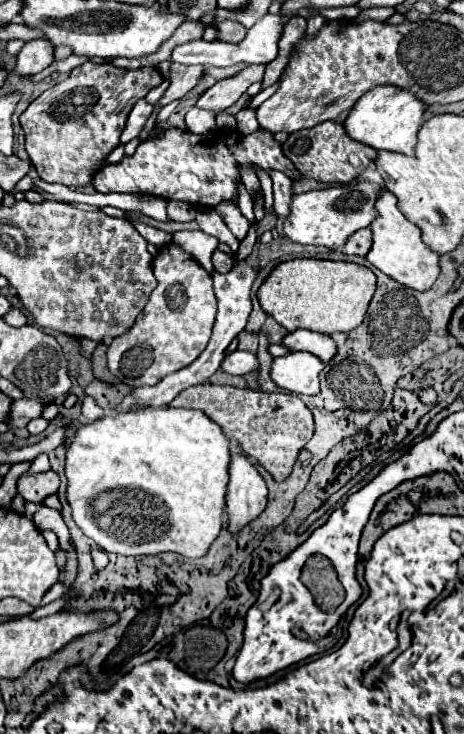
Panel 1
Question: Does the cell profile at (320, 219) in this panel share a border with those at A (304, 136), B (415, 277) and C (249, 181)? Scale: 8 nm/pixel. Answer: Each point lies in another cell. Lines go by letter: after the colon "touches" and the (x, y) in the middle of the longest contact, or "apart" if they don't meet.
A: touches (342, 183)
B: touches (376, 208)
C: apart

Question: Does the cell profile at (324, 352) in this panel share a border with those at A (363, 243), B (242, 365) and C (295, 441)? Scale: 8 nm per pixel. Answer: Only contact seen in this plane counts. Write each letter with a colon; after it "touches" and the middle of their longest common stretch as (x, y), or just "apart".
A: apart
B: apart
C: apart

